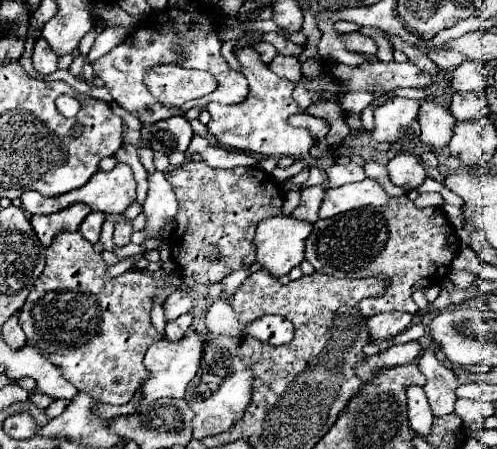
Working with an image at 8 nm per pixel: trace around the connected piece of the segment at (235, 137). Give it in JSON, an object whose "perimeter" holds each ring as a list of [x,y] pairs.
{"perimeter":[[[242,48],[236,52],[236,58],[242,64],[242,74],[248,80],[250,94],[244,102],[224,106],[218,102],[208,102],[206,110],[212,114],[208,122],[208,132],[216,138],[216,144],[224,148],[236,148],[240,152],[258,152],[264,156],[294,156],[296,160],[306,158],[308,150],[314,146],[314,138],[306,128],[294,128],[288,124],[288,118],[300,114],[300,106],[292,98],[294,82],[280,78],[270,70],[268,64],[260,60],[260,54],[254,48]]]}

